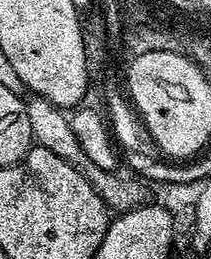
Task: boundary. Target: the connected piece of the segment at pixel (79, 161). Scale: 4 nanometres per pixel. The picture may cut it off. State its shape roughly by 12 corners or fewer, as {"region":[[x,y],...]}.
{"region":[[43,97],[26,101],[41,148],[76,167],[110,211],[143,204],[142,189],[96,167],[70,118]]}

